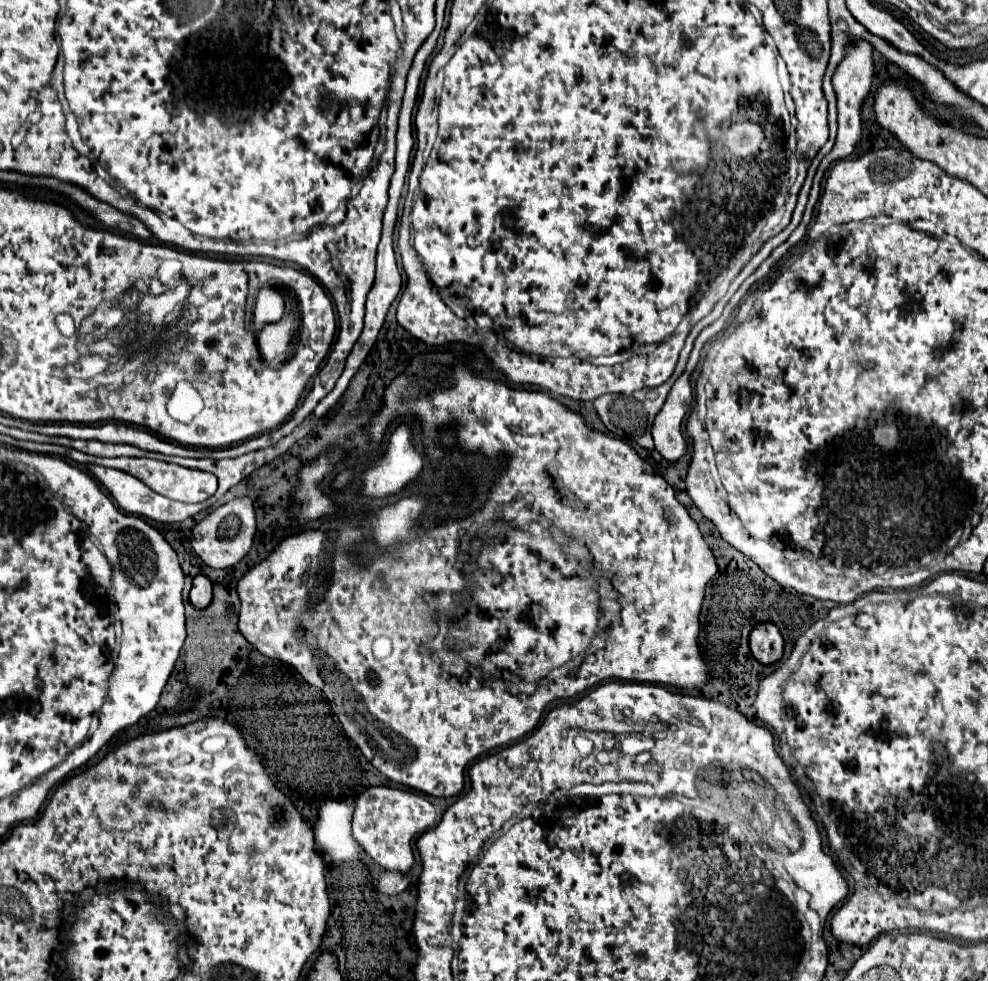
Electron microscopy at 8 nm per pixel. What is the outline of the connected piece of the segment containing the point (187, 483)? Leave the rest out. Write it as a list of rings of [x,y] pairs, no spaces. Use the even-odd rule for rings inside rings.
[[[67,450],[67,456],[75,462],[81,462],[81,464],[101,464],[101,466],[111,466],[111,468],[123,470],[123,472],[139,478],[141,482],[145,482],[157,494],[167,496],[171,500],[179,500],[179,502],[203,502],[203,500],[211,498],[217,490],[215,474],[201,472],[201,470],[191,470],[191,468],[183,468],[183,466],[175,466],[175,464],[167,464],[167,462],[161,462],[161,460],[149,460],[149,458],[97,458],[97,456],[77,452],[77,450]]]

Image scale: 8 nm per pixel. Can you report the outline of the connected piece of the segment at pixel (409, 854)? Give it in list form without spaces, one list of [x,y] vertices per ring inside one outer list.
[[[389,785],[371,786],[367,788],[355,802],[353,812],[353,838],[363,846],[363,850],[385,870],[379,888],[381,890],[405,890],[409,884],[409,876],[415,866],[413,854],[413,838],[415,834],[423,834],[437,820],[437,808],[425,800],[421,794],[415,794],[405,788],[389,787]]]

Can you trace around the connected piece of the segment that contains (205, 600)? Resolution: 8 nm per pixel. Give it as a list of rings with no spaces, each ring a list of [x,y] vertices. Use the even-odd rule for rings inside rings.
[[[197,574],[193,580],[193,588],[189,592],[189,600],[197,608],[205,608],[211,602],[211,580],[205,574]]]

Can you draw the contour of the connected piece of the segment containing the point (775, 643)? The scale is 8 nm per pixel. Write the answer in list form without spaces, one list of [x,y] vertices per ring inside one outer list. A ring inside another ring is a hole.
[[[757,624],[749,636],[751,654],[761,664],[773,664],[783,656],[783,638],[773,624]]]

